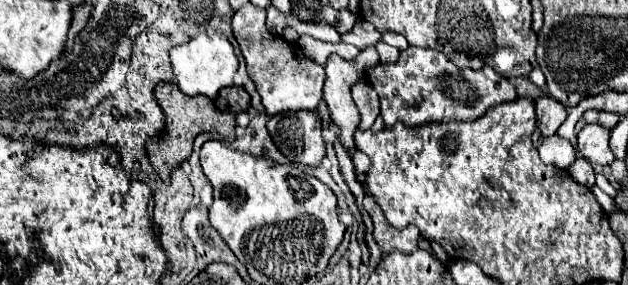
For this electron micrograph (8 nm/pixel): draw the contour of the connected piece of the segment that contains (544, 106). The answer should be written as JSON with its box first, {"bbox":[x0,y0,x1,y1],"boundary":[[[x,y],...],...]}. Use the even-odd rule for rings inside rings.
{"bbox":[535,96,567,136],"boundary":[[[551,96],[535,98],[535,114],[537,114],[537,128],[541,130],[543,136],[553,136],[567,118],[567,110]]]}

